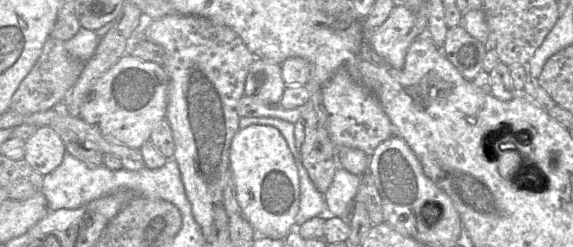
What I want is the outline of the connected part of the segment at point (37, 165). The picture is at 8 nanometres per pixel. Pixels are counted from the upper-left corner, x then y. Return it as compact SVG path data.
M40 126L25 141L24 159L42 176L49 174L62 162L66 153L59 133L50 126Z

